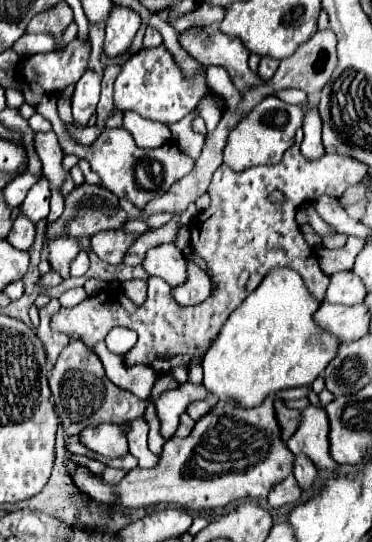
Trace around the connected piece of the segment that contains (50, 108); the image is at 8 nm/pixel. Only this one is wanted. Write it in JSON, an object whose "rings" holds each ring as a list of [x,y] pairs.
{"rings":[[[44,96],[34,108],[36,108],[36,112],[40,112],[44,118],[50,120],[52,130],[56,132],[58,142],[66,154],[76,154],[78,158],[88,160],[92,170],[102,178],[104,188],[110,190],[112,194],[116,194],[118,198],[130,200],[136,208],[144,208],[152,198],[168,192],[168,188],[176,180],[184,178],[194,166],[194,160],[190,156],[186,156],[184,152],[180,152],[180,148],[172,142],[162,144],[160,148],[154,148],[154,150],[138,148],[132,140],[132,134],[124,128],[116,128],[116,130],[104,128],[104,132],[100,134],[100,138],[94,144],[90,144],[90,146],[76,144],[76,140],[72,140],[72,136],[68,136],[66,124],[58,118],[54,96]]]}

